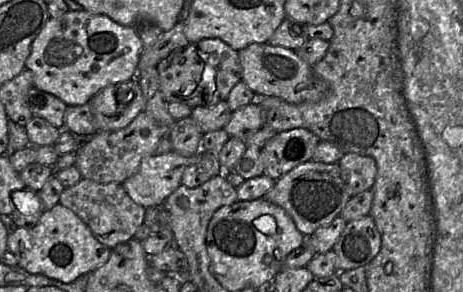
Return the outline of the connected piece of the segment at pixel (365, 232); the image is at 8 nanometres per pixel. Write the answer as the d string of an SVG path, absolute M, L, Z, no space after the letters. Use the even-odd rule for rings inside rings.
M370 214L348 221L332 249L336 273L368 265L380 247L381 235Z

